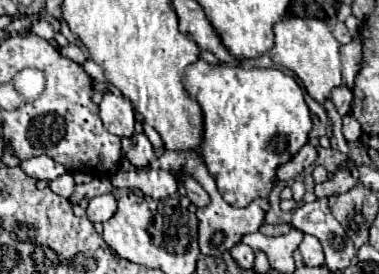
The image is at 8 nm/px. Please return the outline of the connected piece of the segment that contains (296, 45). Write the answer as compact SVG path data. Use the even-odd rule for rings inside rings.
M286 17L274 25L274 37L274 47L270 51L274 65L294 71L304 83L308 95L318 103L330 99L332 89L342 85L342 67L340 43L334 39L327 22L308 17Z

